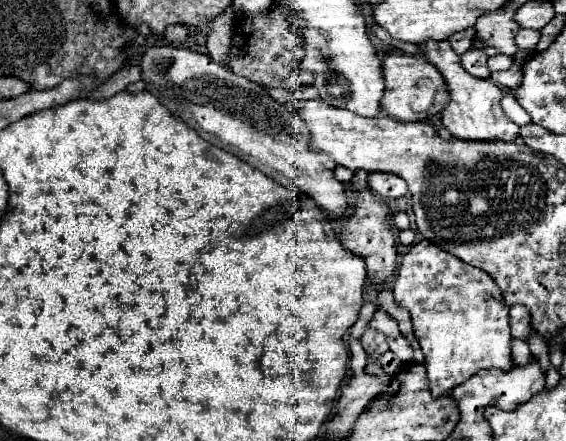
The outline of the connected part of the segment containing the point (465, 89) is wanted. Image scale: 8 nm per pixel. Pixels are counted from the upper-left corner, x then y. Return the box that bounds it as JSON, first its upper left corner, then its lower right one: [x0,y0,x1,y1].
[420,40,516,142]

